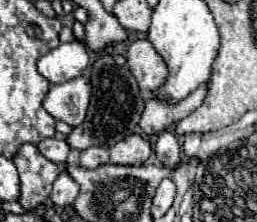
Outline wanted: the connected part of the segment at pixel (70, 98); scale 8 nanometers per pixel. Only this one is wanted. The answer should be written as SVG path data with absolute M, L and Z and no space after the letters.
M76 77L62 85L52 85L44 99L44 107L54 119L76 127L86 117L90 93L92 93L90 79Z

